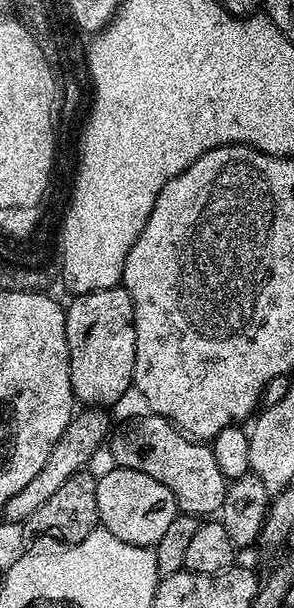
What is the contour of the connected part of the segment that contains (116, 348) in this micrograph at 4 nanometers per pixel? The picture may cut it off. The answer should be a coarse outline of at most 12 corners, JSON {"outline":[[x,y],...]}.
{"outline":[[121,285],[65,307],[73,393],[110,408],[135,378]]}

